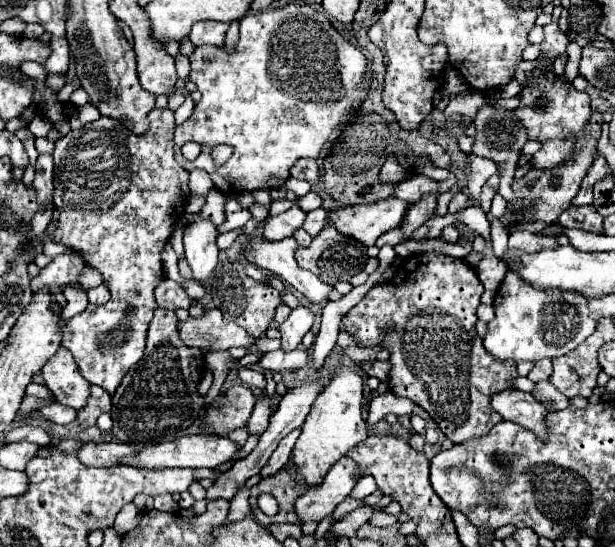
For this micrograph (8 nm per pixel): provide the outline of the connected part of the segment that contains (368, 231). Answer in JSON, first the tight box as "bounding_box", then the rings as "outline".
{"bounding_box":[327,199,407,247],"outline":[[[385,199],[369,205],[339,207],[327,213],[327,221],[347,237],[363,243],[365,247],[375,245],[377,237],[401,225],[407,213],[407,203],[401,199]]]}

